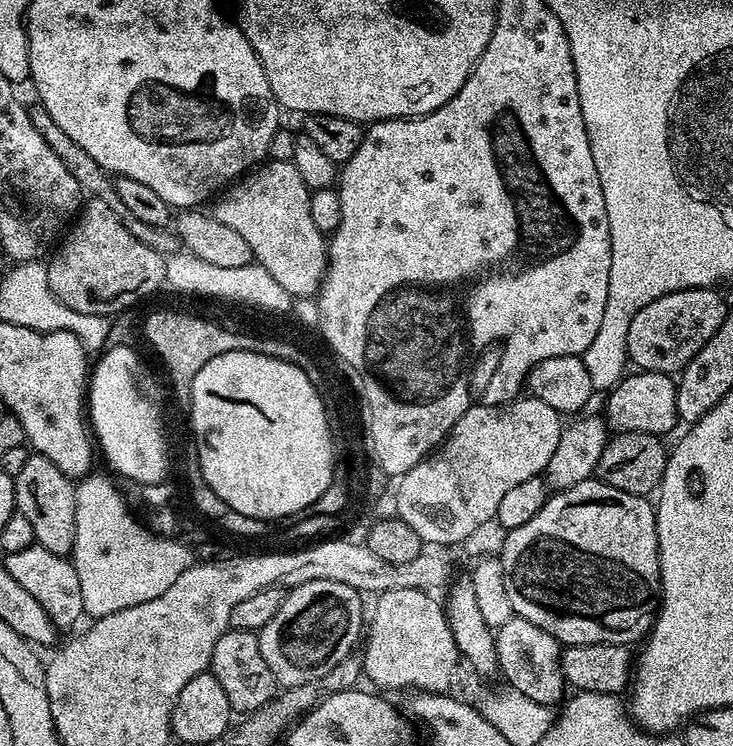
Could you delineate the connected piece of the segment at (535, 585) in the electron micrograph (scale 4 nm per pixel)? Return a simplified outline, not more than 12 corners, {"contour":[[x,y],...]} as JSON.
{"contour":[[553,491],[498,549],[515,615],[561,645],[643,641],[651,499]]}

